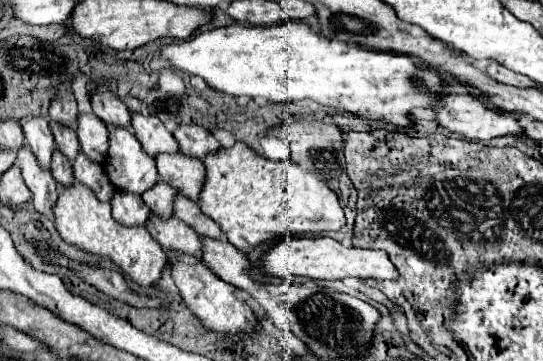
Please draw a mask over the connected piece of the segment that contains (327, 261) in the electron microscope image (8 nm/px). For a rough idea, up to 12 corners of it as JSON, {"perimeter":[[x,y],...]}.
{"perimeter":[[326,236],[286,238],[262,258],[270,276],[396,280],[382,250]]}

